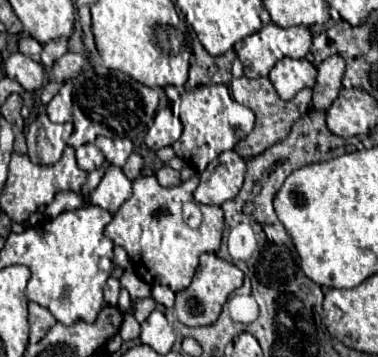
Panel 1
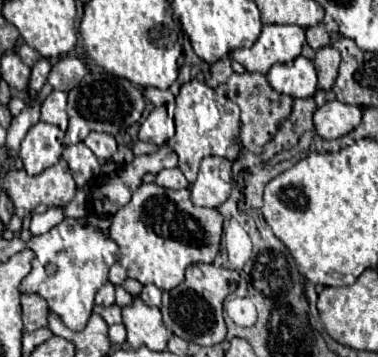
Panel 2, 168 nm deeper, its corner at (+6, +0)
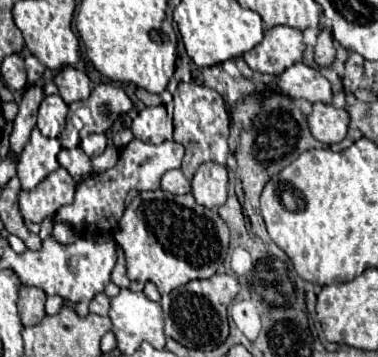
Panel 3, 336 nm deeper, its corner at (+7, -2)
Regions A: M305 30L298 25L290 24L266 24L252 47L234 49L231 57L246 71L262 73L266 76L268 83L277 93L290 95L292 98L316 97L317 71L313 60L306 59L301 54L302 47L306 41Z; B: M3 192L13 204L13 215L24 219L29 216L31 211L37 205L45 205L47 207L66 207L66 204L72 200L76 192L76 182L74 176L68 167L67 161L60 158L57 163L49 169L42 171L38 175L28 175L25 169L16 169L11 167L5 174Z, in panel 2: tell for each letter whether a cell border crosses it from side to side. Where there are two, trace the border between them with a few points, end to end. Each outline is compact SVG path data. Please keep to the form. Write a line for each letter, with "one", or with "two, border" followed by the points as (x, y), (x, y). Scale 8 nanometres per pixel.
A: two, border (301, 54), (287, 62), (275, 63), (267, 71), (266, 75)
B: one

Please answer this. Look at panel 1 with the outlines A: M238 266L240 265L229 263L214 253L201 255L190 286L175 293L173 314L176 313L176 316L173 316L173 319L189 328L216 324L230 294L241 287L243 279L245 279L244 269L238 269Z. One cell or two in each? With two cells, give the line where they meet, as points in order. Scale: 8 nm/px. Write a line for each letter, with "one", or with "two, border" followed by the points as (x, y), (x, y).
A: one

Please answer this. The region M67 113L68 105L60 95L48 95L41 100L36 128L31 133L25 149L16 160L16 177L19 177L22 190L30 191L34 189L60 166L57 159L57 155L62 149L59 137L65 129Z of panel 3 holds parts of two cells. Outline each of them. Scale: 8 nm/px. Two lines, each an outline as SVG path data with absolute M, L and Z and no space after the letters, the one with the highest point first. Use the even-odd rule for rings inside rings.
M58 94L48 95L39 105L36 128L44 137L59 138L65 129L68 105Z
M34 128L29 142L16 160L16 177L19 177L22 190L34 189L57 170L60 166L57 155L61 149L59 138L49 139Z

